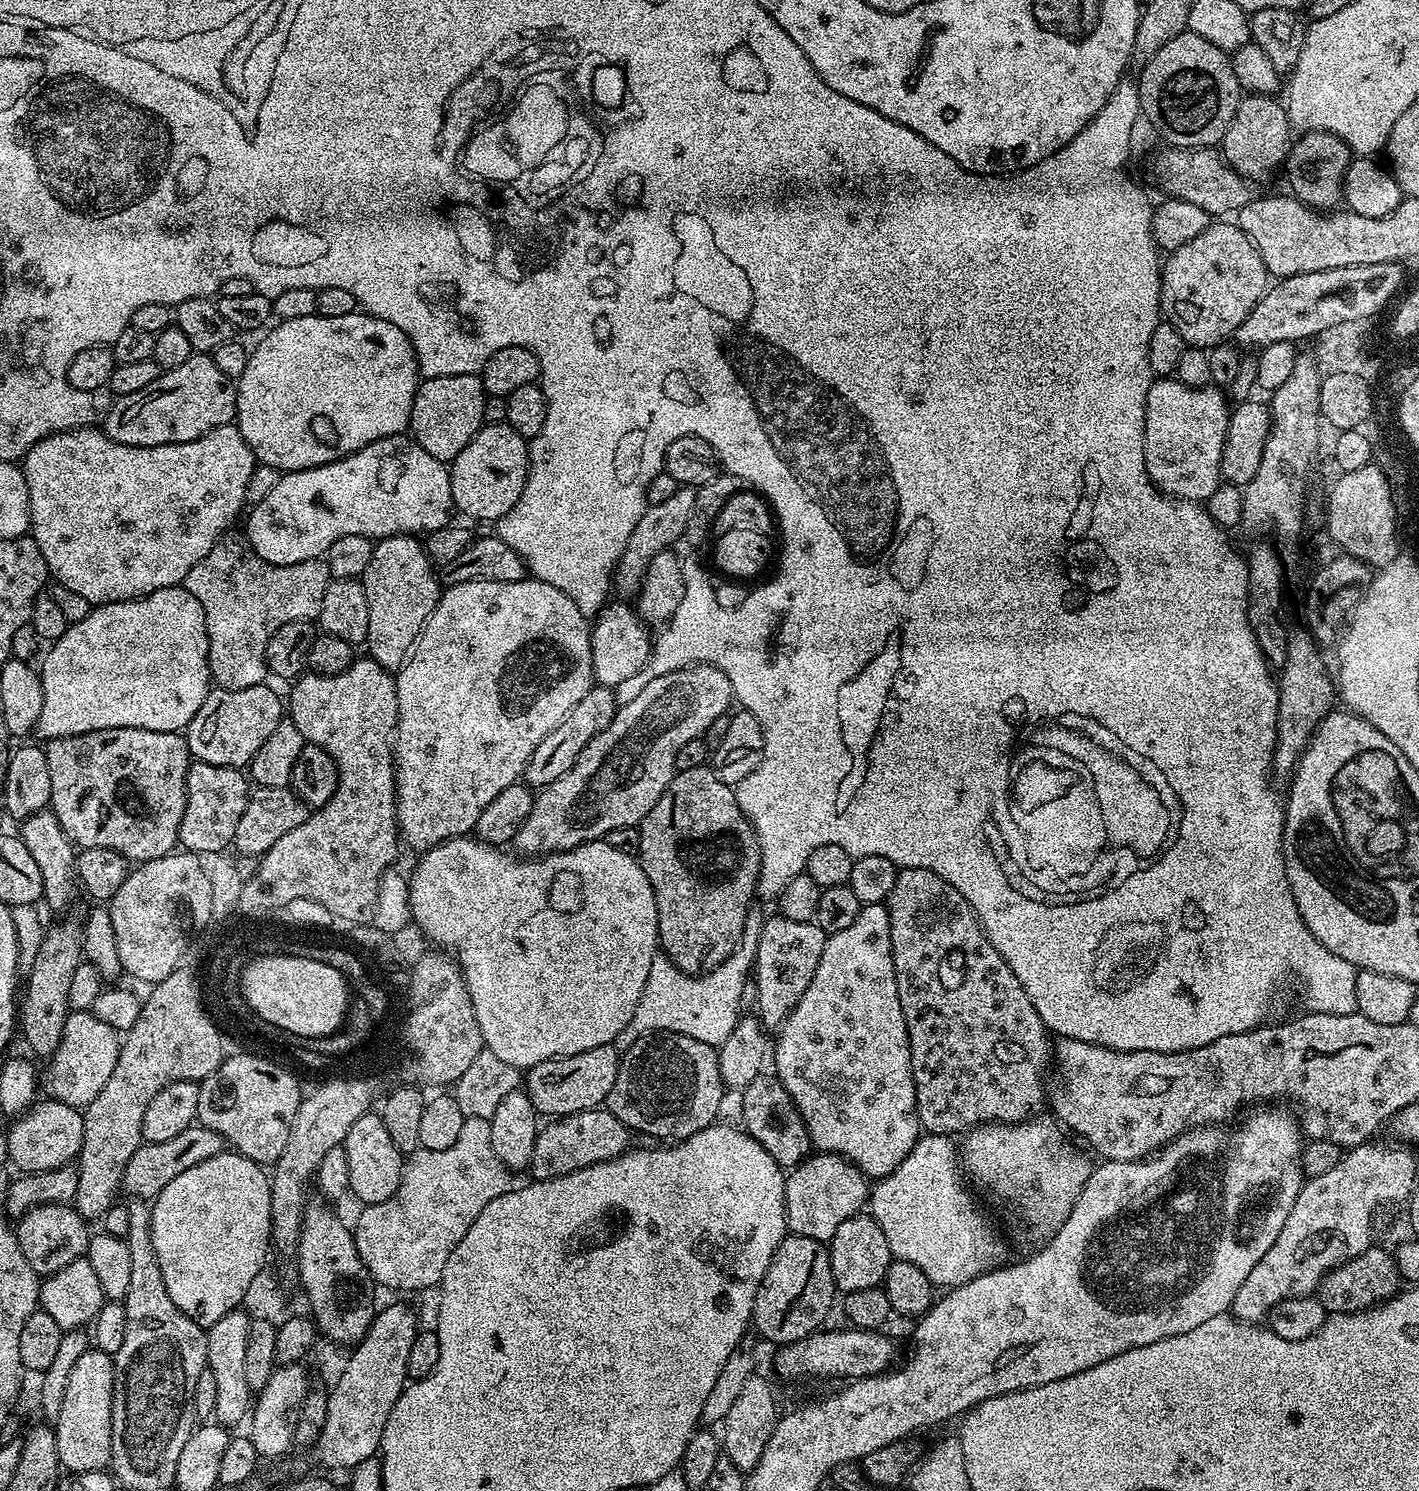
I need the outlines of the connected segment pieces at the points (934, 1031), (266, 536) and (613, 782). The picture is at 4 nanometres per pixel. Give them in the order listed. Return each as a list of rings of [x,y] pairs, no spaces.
[[[901,868],[894,878],[893,889],[890,890],[886,907],[890,914],[890,946],[894,954],[894,974],[898,982],[898,1002],[902,1002],[902,1014],[906,1018],[906,1026],[908,1027],[908,1041],[910,1042],[910,1066],[912,1067],[912,1077],[914,1078],[914,1094],[916,1095],[916,1113],[920,1119],[921,1129],[925,1133],[934,1136],[955,1137],[955,1132],[959,1134],[967,1133],[969,1130],[979,1128],[981,1124],[1018,1124],[1021,1120],[1029,1119],[1041,1111],[1040,1108],[1046,1104],[1046,1084],[1044,1088],[1044,1063],[1050,1060],[1050,1033],[1045,1028],[1042,1018],[1038,1018],[1038,1010],[1034,1010],[1034,1002],[1030,1002],[1030,998],[1026,998],[1026,990],[1022,990],[1022,982],[1020,977],[1014,974],[1014,970],[1010,970],[1010,966],[1006,966],[1006,962],[1002,958],[1002,954],[998,950],[994,950],[994,946],[990,942],[990,938],[986,938],[986,934],[980,929],[980,924],[976,921],[976,915],[973,914],[971,906],[962,898],[962,894],[958,894],[958,890],[954,890],[954,886],[950,886],[950,882],[946,882],[938,874],[934,874],[930,868]]]
[[[407,435],[387,436],[378,442],[370,442],[370,446],[366,446],[362,450],[351,452],[349,456],[344,457],[342,460],[335,460],[317,468],[283,473],[278,486],[274,486],[274,490],[270,490],[270,494],[266,494],[266,498],[262,498],[262,502],[251,505],[247,516],[248,529],[246,529],[246,535],[250,546],[254,550],[254,554],[258,554],[258,558],[262,558],[266,562],[277,564],[278,566],[290,566],[298,562],[306,562],[307,560],[318,560],[323,557],[324,553],[328,551],[328,547],[335,540],[343,538],[346,534],[362,534],[363,536],[370,537],[375,542],[377,540],[384,540],[388,536],[427,534],[439,528],[449,527],[451,520],[448,519],[454,516],[452,495],[450,494],[450,468],[445,461],[434,458],[434,454],[426,454],[426,450],[422,450],[422,446],[418,446],[416,441]]]
[[[691,664],[688,668],[662,674],[662,678],[654,678],[654,682],[646,682],[638,698],[619,705],[610,726],[586,742],[574,766],[570,766],[562,778],[554,778],[554,782],[535,793],[536,801],[530,810],[530,818],[522,822],[522,830],[518,830],[514,848],[524,858],[549,856],[552,852],[565,852],[588,844],[591,840],[605,839],[610,830],[639,826],[677,775],[678,750],[682,750],[686,742],[701,739],[707,727],[733,707],[731,704],[734,704],[734,697],[730,678],[722,674],[715,664]]]

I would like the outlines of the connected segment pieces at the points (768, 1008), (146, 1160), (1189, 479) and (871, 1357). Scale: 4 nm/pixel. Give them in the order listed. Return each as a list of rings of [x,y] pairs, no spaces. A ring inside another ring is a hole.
[[[773,914],[755,937],[756,961],[752,964],[751,983],[756,983],[756,1004],[760,1023],[765,1029],[776,1030],[784,1023],[798,998],[806,992],[818,958],[822,958],[826,933],[814,922],[794,922],[790,918]]]
[[[193,1126],[182,1130],[178,1138],[169,1138],[166,1142],[157,1144],[141,1143],[140,1149],[130,1158],[130,1162],[124,1171],[123,1191],[129,1197],[151,1202],[178,1174],[183,1174],[185,1170],[190,1170],[190,1166],[198,1166],[198,1162],[206,1162],[206,1158],[214,1158],[220,1152],[225,1151],[224,1139],[215,1136],[208,1128]]]
[[[1156,378],[1146,394],[1146,422],[1144,423],[1143,457],[1148,477],[1164,495],[1193,502],[1206,502],[1222,483],[1220,475],[1222,446],[1225,445],[1230,404],[1224,401],[1219,387],[1191,388],[1175,378]]]
[[[851,1326],[845,1327],[845,1329],[845,1332],[824,1332],[825,1330],[817,1330],[793,1344],[779,1345],[775,1349],[777,1374],[784,1380],[800,1380],[803,1376],[813,1376],[816,1380],[828,1380],[831,1376],[859,1378],[886,1373],[897,1363],[896,1344],[887,1336],[887,1331],[853,1328]]]

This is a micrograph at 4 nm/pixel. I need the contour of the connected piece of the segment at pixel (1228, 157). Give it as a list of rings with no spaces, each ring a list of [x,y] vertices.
[[[1245,95],[1222,141],[1224,161],[1249,182],[1264,180],[1267,176],[1274,175],[1276,168],[1278,172],[1288,159],[1288,152],[1294,143],[1294,129],[1288,120],[1288,109],[1276,99],[1275,95]]]

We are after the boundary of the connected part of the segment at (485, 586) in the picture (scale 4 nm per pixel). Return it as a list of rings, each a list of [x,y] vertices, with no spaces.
[[[525,578],[518,582],[490,582],[489,580],[471,580],[461,584],[445,587],[440,594],[440,601],[420,632],[420,639],[412,649],[403,668],[394,676],[396,693],[398,694],[398,718],[394,733],[394,763],[396,766],[396,827],[401,841],[404,840],[416,851],[423,854],[428,849],[442,842],[454,839],[455,836],[468,836],[475,829],[478,814],[490,806],[491,800],[506,790],[506,786],[517,783],[523,777],[524,767],[530,762],[534,750],[538,750],[538,742],[550,734],[586,698],[588,691],[594,686],[592,679],[592,634],[589,621],[570,602],[562,590],[550,586],[550,582],[542,582],[535,578]]]

